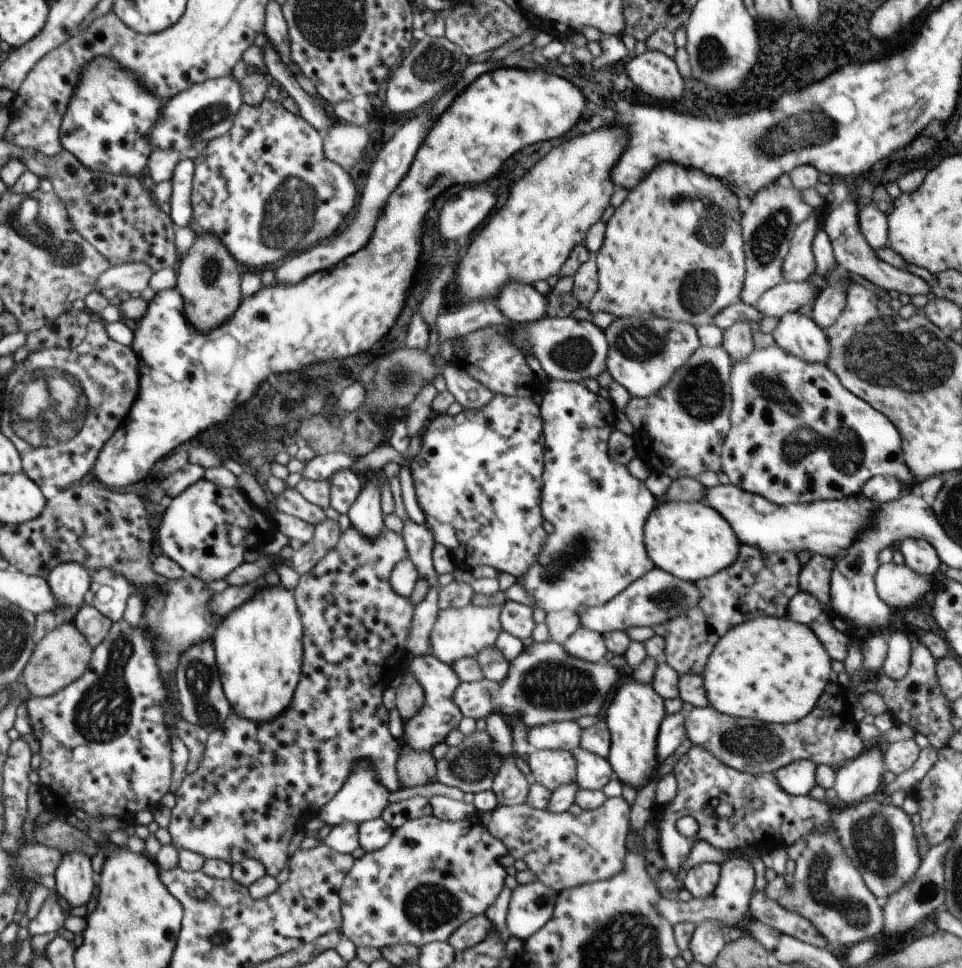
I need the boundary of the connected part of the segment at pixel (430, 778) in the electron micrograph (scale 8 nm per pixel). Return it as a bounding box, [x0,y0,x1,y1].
[396,745,437,788]

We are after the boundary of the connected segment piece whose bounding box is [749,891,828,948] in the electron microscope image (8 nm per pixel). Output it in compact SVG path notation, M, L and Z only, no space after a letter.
M753 892L749 914L774 930L793 936L800 942L807 942L820 948L825 948L828 944L828 940L814 928L810 920L806 920L798 912L782 908L776 901L770 900L765 892Z

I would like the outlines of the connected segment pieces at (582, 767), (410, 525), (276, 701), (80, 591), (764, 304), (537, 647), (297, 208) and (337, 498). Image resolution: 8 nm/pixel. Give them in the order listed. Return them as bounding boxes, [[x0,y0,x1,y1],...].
[[572,747,614,791],[402,519,440,588],[213,584,304,724],[47,562,91,623],[753,279,822,316],[452,640,618,730],[188,99,358,269],[330,469,363,514]]

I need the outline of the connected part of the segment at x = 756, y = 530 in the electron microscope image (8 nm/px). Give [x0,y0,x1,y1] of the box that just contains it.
[704,484,875,559]

